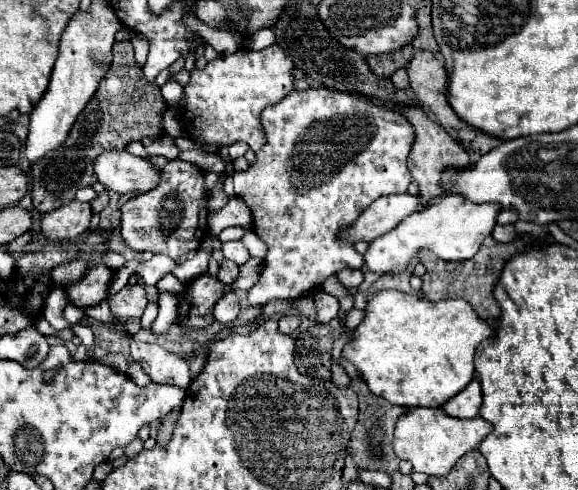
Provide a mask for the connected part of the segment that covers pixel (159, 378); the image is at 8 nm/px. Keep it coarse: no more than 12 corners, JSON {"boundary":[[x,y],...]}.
{"boundary":[[130,340],[132,360],[152,382],[188,388],[182,356]]}

